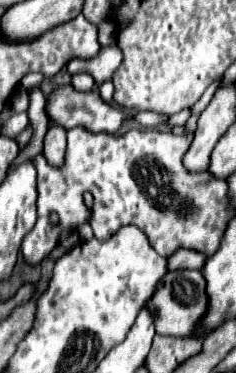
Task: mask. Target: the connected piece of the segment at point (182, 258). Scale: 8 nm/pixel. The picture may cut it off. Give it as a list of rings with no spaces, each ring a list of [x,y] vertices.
[[[179,248],[173,256],[169,256],[167,266],[169,266],[169,270],[179,270],[179,268],[201,270],[205,260],[207,260],[207,256],[201,254],[201,252],[193,252],[189,248]]]

